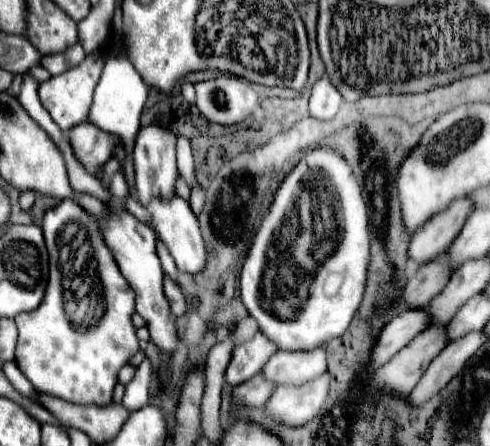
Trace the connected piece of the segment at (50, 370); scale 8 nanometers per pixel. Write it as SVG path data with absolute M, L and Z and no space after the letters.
M62 201L44 215L44 241L50 255L50 277L42 303L30 313L18 313L14 323L18 327L16 365L42 395L52 395L76 405L108 405L118 383L118 371L136 355L138 337L132 325L134 291L118 271L94 217L90 217L74 201Z

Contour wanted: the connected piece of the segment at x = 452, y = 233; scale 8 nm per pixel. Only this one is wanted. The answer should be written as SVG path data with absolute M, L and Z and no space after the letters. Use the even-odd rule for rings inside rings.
M472 197L454 199L454 203L446 207L446 211L440 211L438 215L430 217L422 227L418 227L410 241L410 259L414 259L416 263L428 263L430 259L436 259L438 255L448 251L450 243L464 227L472 207Z

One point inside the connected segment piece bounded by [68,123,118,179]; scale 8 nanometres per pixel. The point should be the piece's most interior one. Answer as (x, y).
(91, 147)

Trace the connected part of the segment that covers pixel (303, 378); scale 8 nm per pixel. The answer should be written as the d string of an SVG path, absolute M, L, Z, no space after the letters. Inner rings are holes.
M324 347L312 351L278 351L278 355L272 355L266 367L262 369L264 377L274 381L276 385L306 383L310 379L316 379L324 371L326 371Z

